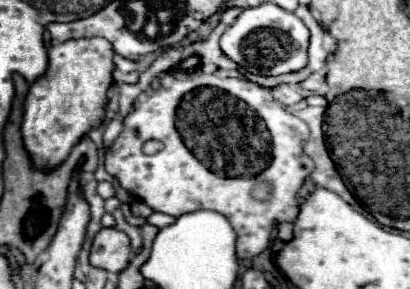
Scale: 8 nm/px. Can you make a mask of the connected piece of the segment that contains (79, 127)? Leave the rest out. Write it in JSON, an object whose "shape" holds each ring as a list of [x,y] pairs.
{"shape":[[[103,37],[69,39],[49,49],[49,71],[37,79],[25,99],[23,141],[35,167],[47,169],[63,163],[73,145],[105,121],[109,87],[113,85],[113,45]]]}

